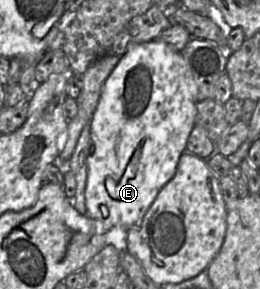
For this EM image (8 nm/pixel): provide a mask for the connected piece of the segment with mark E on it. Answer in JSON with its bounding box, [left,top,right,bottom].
[85,39,197,233]

